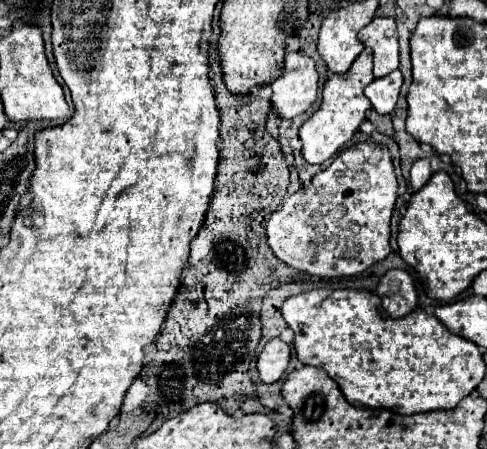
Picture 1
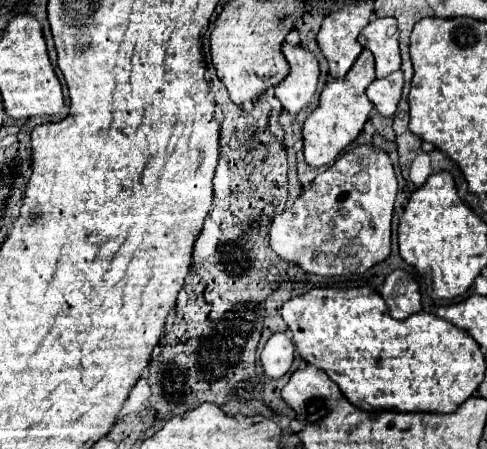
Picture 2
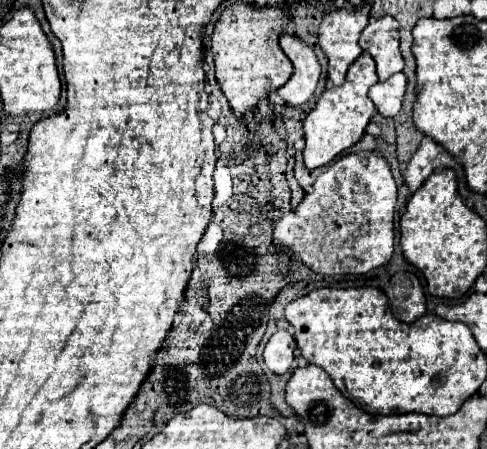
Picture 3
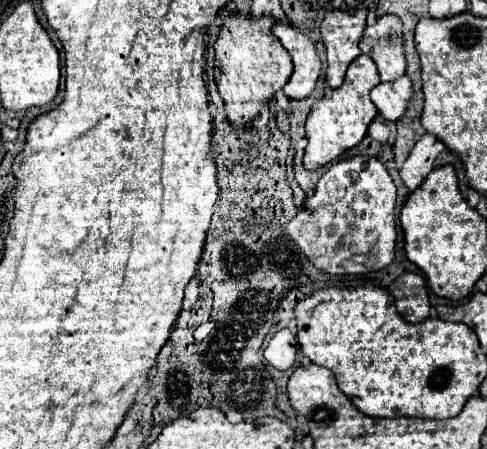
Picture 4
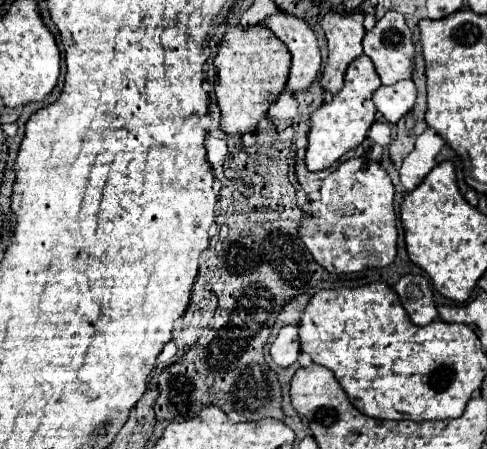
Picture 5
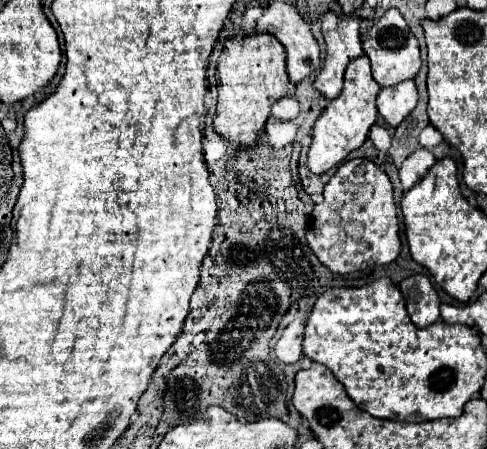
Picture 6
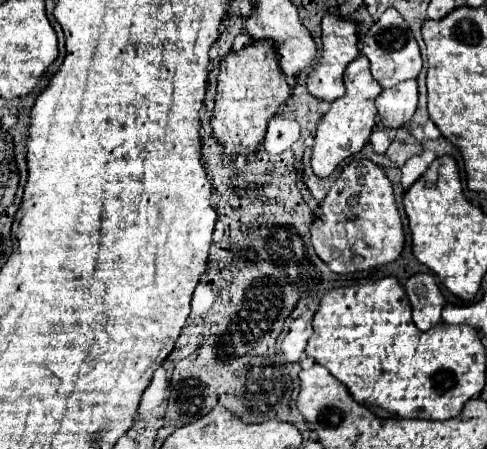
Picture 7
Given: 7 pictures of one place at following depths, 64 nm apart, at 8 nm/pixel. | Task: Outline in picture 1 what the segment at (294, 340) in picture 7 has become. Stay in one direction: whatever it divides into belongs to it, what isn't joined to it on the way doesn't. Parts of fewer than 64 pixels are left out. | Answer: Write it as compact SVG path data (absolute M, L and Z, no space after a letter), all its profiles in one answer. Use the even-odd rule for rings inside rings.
M272 338L258 356L258 376L264 384L280 380L290 362L290 344L280 338Z

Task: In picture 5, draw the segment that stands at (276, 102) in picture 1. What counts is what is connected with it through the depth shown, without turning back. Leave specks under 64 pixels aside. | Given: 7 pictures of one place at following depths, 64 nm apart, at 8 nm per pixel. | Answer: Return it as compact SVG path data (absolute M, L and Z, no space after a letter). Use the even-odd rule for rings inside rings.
M284 12L268 16L264 24L276 34L276 38L286 44L292 54L290 80L286 84L286 90L292 94L308 90L320 70L320 50L314 32L304 20Z

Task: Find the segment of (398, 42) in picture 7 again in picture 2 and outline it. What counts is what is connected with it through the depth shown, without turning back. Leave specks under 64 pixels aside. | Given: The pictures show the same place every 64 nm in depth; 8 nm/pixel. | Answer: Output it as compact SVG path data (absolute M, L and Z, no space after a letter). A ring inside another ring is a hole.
M376 18L362 28L358 42L374 54L376 78L384 78L400 70L398 24L394 18Z

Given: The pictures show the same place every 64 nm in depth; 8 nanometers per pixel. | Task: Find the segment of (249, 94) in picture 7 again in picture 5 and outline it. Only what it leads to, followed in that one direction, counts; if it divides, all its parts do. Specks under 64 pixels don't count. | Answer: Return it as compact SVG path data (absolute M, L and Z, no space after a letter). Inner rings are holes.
M260 22L256 26L228 26L218 54L214 58L216 66L216 98L222 110L222 130L226 134L246 134L254 132L258 122L266 116L268 106L278 98L288 82L288 48L272 36L272 32Z

